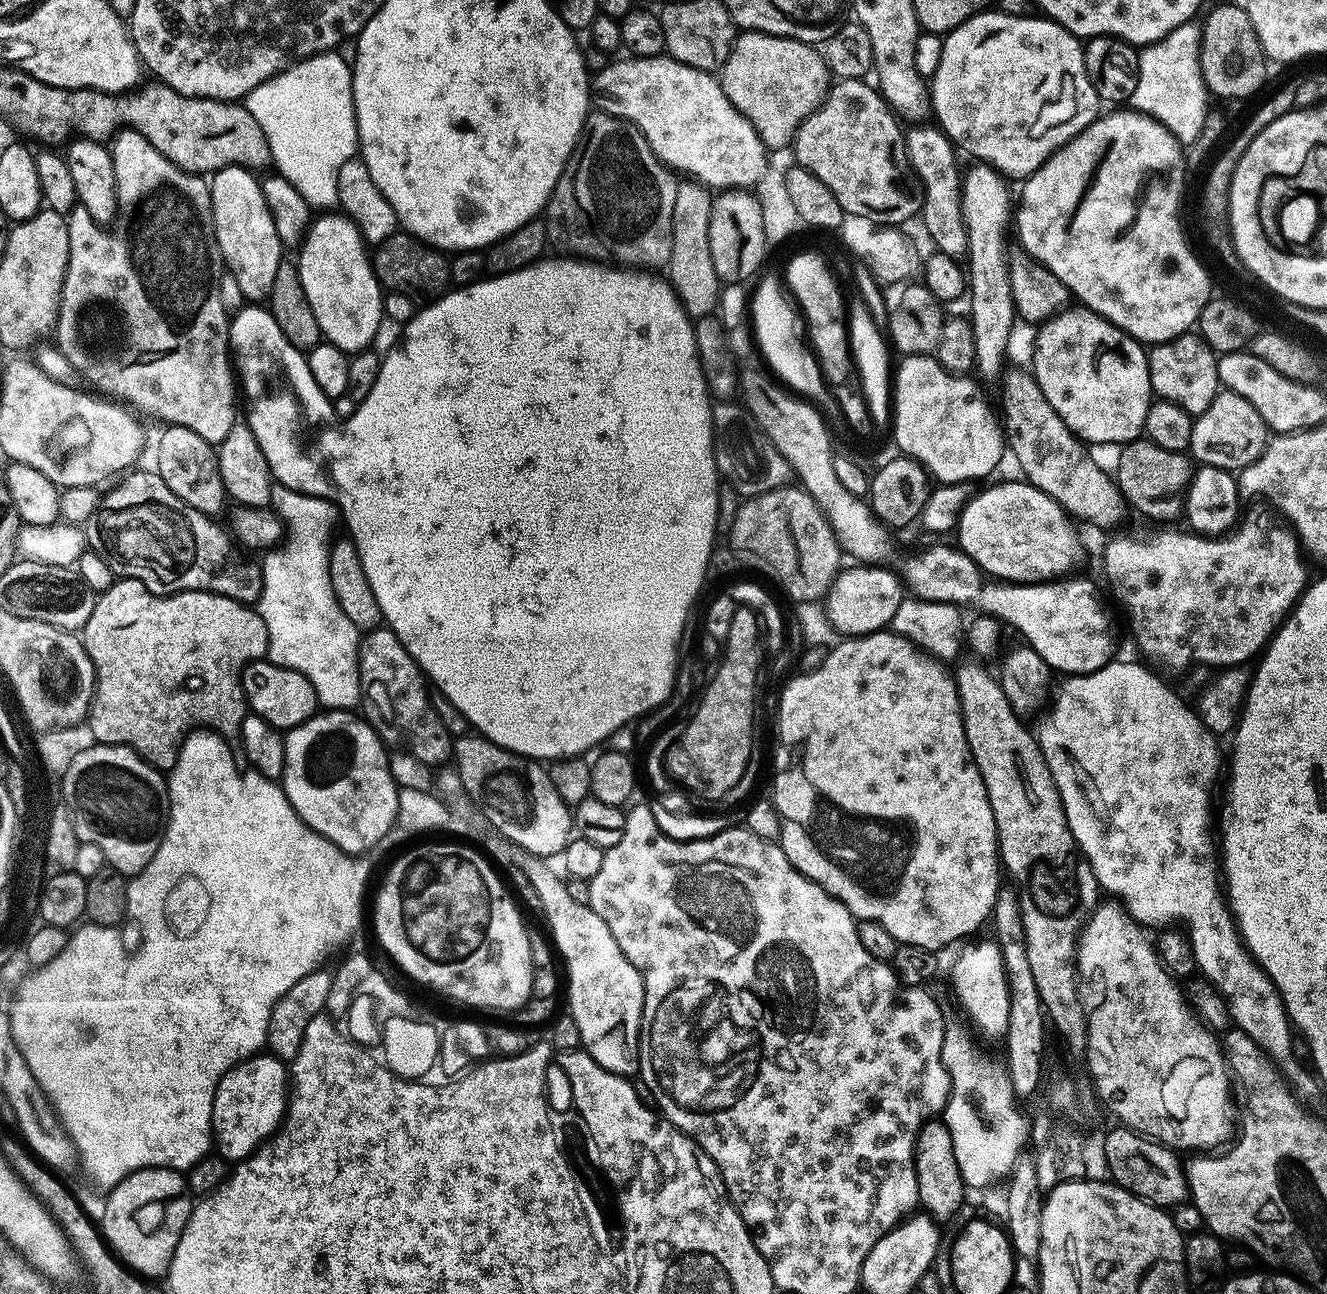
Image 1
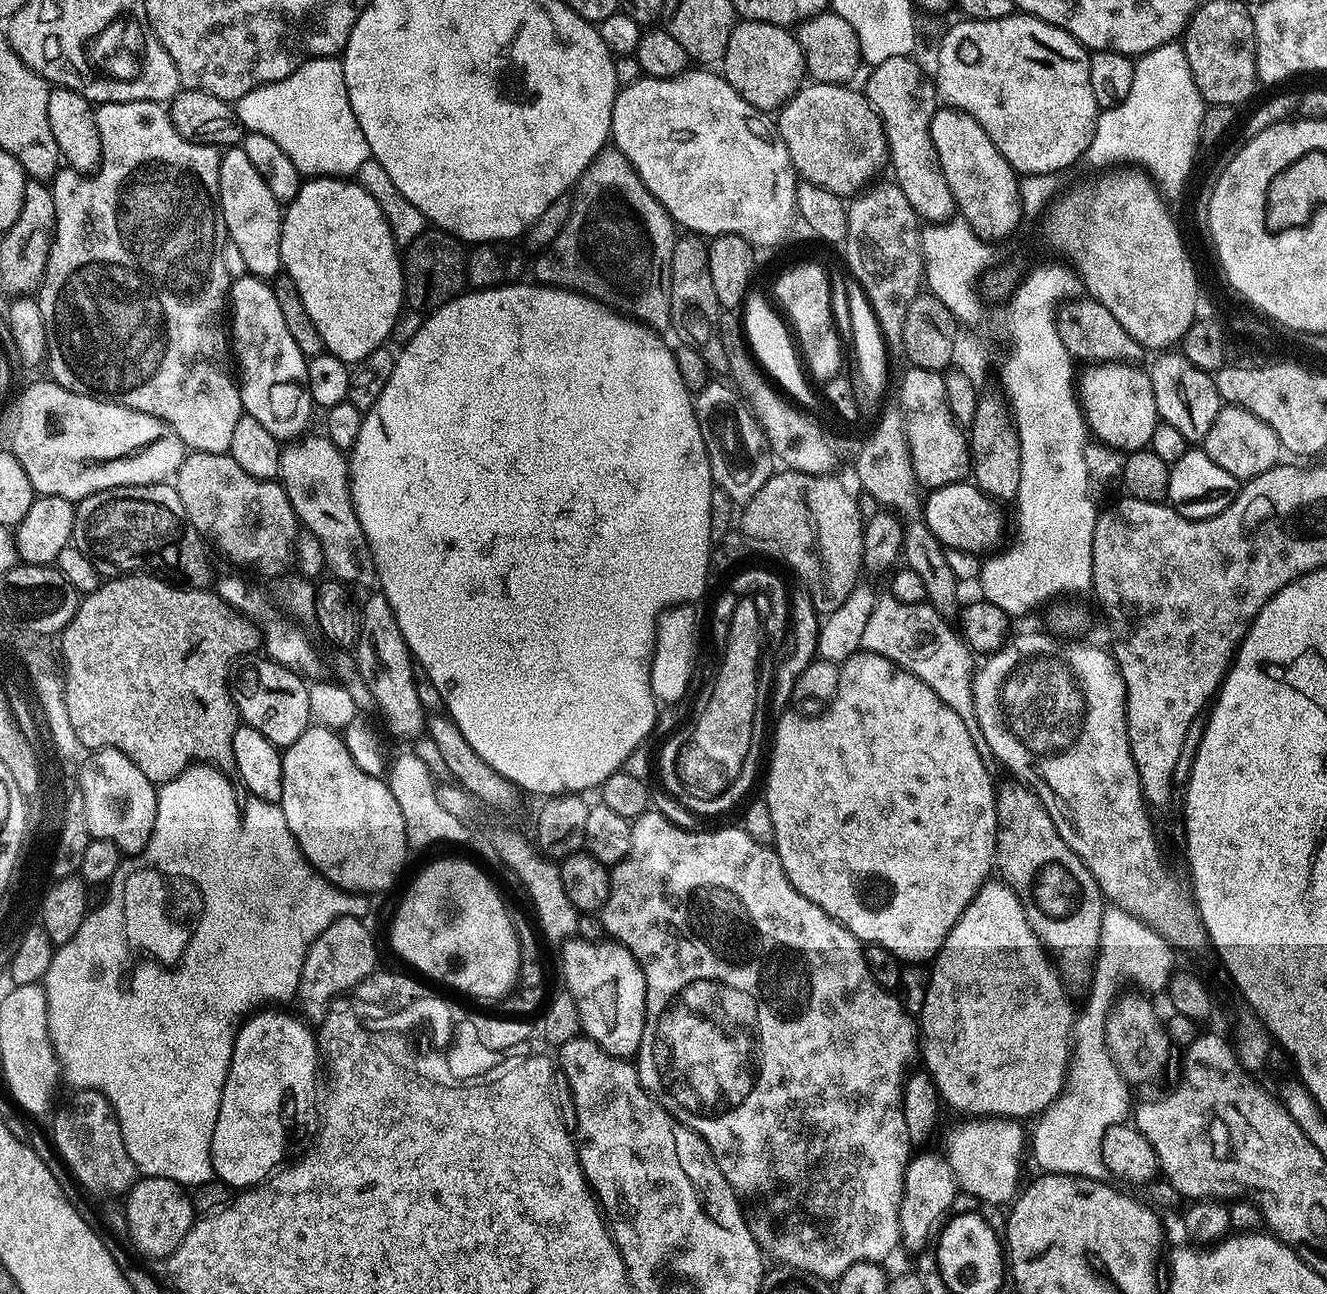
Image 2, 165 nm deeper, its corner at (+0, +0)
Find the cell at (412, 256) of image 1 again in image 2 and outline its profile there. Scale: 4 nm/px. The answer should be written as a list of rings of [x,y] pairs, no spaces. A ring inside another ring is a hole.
[[[425,230],[402,252],[404,298],[409,309],[421,314],[441,308],[447,300],[461,295],[466,288],[466,248],[450,232]]]

